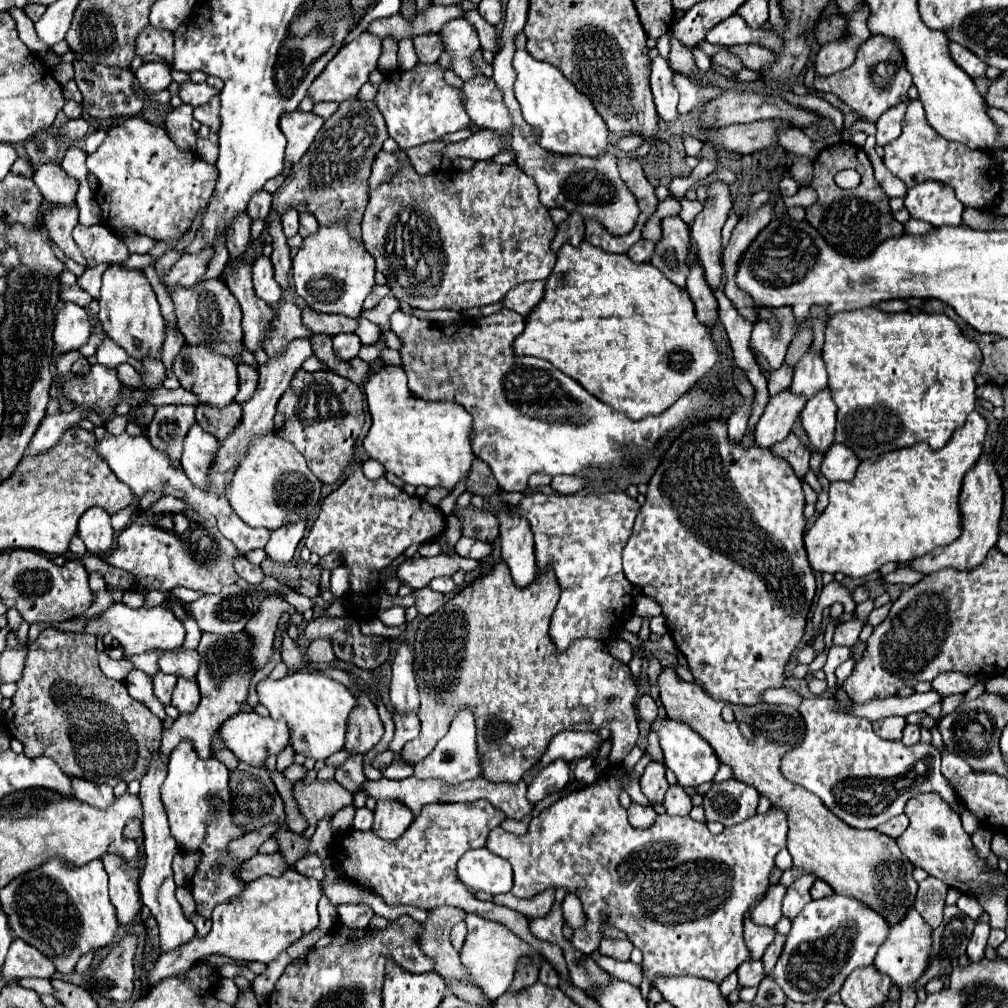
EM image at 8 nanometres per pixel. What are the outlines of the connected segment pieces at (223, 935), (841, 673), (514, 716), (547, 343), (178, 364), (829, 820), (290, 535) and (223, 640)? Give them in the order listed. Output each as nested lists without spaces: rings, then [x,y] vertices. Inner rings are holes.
[[[295,868],[287,870],[283,876],[277,878],[263,876],[259,880],[249,882],[239,900],[233,900],[227,906],[219,904],[213,910],[211,918],[213,928],[207,936],[203,938],[195,936],[179,950],[163,952],[159,956],[151,972],[147,972],[147,986],[153,988],[155,984],[159,984],[159,980],[175,976],[179,970],[187,970],[191,968],[193,962],[211,954],[221,954],[243,962],[263,962],[263,964],[273,962],[293,942],[297,942],[301,936],[317,928],[319,896],[321,896],[321,884],[315,878],[301,876]]]
[[[849,658],[847,662],[843,662],[843,664],[835,670],[835,676],[837,676],[837,686],[839,686],[839,688],[841,688],[841,686],[843,686],[843,682],[847,680],[847,676],[851,676],[853,666],[855,666],[855,662]]]
[[[499,562],[495,564],[493,572],[485,574],[483,578],[475,580],[473,584],[461,588],[459,594],[455,594],[439,612],[427,616],[421,624],[419,624],[419,630],[415,634],[415,642],[413,642],[413,648],[415,648],[415,674],[419,678],[419,696],[421,696],[421,706],[419,706],[419,720],[421,720],[421,732],[419,736],[413,740],[413,742],[407,742],[405,748],[401,750],[401,758],[407,762],[407,764],[417,764],[419,760],[423,760],[427,754],[433,752],[435,744],[439,742],[439,738],[443,738],[447,734],[447,728],[451,726],[451,720],[455,718],[455,712],[459,712],[459,708],[469,708],[475,716],[475,724],[477,724],[477,748],[479,748],[479,760],[483,760],[483,778],[485,780],[491,780],[491,782],[511,782],[511,784],[517,784],[529,770],[531,770],[531,764],[537,764],[539,758],[543,756],[543,752],[547,750],[547,744],[551,742],[551,738],[563,730],[601,730],[603,728],[609,728],[615,736],[613,736],[613,742],[617,742],[617,746],[621,746],[621,750],[617,750],[617,754],[609,756],[609,762],[611,764],[621,764],[623,758],[627,756],[627,752],[635,746],[637,742],[637,722],[635,722],[635,716],[633,716],[633,700],[639,692],[639,682],[633,680],[633,674],[629,670],[629,666],[621,664],[617,658],[613,658],[607,650],[607,646],[601,642],[601,640],[593,640],[593,638],[583,638],[583,640],[575,640],[575,644],[569,646],[567,652],[557,652],[551,638],[549,638],[549,620],[551,620],[551,614],[557,606],[557,596],[559,596],[559,586],[555,582],[555,576],[553,574],[539,574],[533,584],[529,584],[525,590],[523,588],[517,588],[511,580],[511,574],[509,574],[509,568],[505,562]],[[613,702],[613,722],[609,722],[607,718],[607,704]]]
[[[583,242],[581,246],[571,246],[565,244],[559,252],[557,252],[557,262],[555,268],[551,272],[551,276],[547,278],[547,286],[545,286],[545,296],[543,300],[531,310],[531,314],[525,318],[525,330],[523,334],[515,340],[515,354],[521,356],[537,356],[537,358],[545,358],[549,360],[555,368],[563,370],[567,376],[571,376],[573,380],[577,380],[589,394],[595,394],[601,402],[609,404],[613,410],[617,412],[625,412],[629,418],[639,420],[645,418],[649,414],[661,414],[665,412],[673,402],[677,402],[699,378],[703,378],[713,364],[719,360],[715,342],[711,338],[711,330],[701,324],[695,316],[695,306],[687,294],[685,288],[675,288],[675,284],[671,284],[671,280],[667,280],[651,262],[649,264],[635,264],[631,258],[627,258],[625,254],[607,254],[601,248],[595,248],[589,242]]]
[[[185,344],[175,358],[173,374],[181,382],[181,388],[193,392],[197,396],[199,404],[205,404],[205,406],[223,408],[223,406],[231,404],[237,394],[237,366],[235,366],[235,362],[227,356],[215,354],[207,346]]]
[[[671,668],[661,670],[659,694],[663,706],[667,706],[667,716],[671,716],[671,720],[679,720],[691,726],[699,736],[703,736],[703,740],[709,742],[719,762],[731,766],[735,780],[755,786],[761,796],[765,796],[775,808],[787,814],[787,850],[793,856],[793,868],[783,872],[783,886],[789,886],[799,876],[811,872],[815,874],[815,878],[825,880],[837,894],[857,898],[873,910],[881,912],[889,924],[903,920],[909,906],[915,902],[917,882],[911,874],[913,864],[903,856],[897,842],[877,830],[855,830],[843,824],[843,820],[823,808],[823,802],[815,794],[787,782],[787,778],[779,772],[781,758],[803,740],[803,716],[797,708],[757,704],[745,708],[745,718],[737,708],[737,722],[729,724],[721,718],[721,710],[727,704],[707,696],[701,686],[681,680]],[[739,720],[745,720],[745,724],[753,730],[755,738],[751,742],[741,736]]]
[[[299,520],[295,524],[287,524],[279,530],[273,530],[271,538],[265,546],[267,558],[277,562],[277,564],[291,562],[293,554],[295,554],[295,548],[297,548],[299,540],[303,538],[303,532],[305,532],[305,522],[303,520]]]
[[[245,632],[239,634],[227,634],[227,636],[217,636],[217,634],[203,634],[201,644],[199,644],[199,656],[201,656],[201,668],[197,674],[197,684],[201,690],[201,702],[193,714],[181,714],[175,724],[169,730],[163,730],[163,740],[161,740],[161,752],[163,752],[163,762],[167,764],[169,754],[181,740],[191,740],[195,752],[199,758],[209,758],[211,756],[211,740],[217,734],[219,726],[233,714],[241,710],[241,704],[247,698],[247,688],[249,688],[249,636]]]

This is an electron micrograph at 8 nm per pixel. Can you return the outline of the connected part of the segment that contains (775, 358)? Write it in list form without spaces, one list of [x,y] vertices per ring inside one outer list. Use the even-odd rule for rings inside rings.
[[[779,308],[775,310],[775,316],[781,322],[781,330],[779,336],[773,338],[773,328],[771,324],[759,320],[753,328],[753,336],[751,336],[751,350],[763,358],[767,358],[767,362],[771,364],[773,370],[777,370],[787,354],[787,348],[791,344],[793,338],[793,326],[795,326],[795,318],[791,316],[791,308]]]

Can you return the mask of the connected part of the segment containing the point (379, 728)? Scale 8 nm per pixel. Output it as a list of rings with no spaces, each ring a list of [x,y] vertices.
[[[359,692],[357,708],[351,712],[351,718],[349,718],[345,750],[351,756],[365,754],[381,740],[381,736],[383,736],[383,722],[377,714],[377,708],[365,692]]]

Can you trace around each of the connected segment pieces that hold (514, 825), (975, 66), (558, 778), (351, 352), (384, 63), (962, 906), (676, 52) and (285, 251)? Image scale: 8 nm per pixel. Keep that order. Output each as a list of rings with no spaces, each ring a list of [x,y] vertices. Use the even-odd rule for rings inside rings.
[[[527,818],[525,820],[521,820],[521,822],[517,822],[517,820],[505,820],[503,824],[501,824],[501,828],[503,830],[507,830],[507,832],[511,832],[511,834],[517,834],[517,836],[521,836],[521,834],[525,834],[527,832]]]
[[[951,42],[951,56],[953,60],[973,78],[985,78],[987,74],[987,64],[983,60],[979,60],[971,50],[967,50],[965,46],[961,44],[955,44]]]
[[[555,760],[555,764],[549,764],[547,768],[541,768],[537,772],[537,776],[529,782],[529,790],[527,790],[527,798],[537,804],[539,800],[543,800],[545,796],[563,790],[565,784],[571,778],[571,770],[569,764],[565,760]]]
[[[337,334],[333,338],[333,348],[343,360],[351,360],[357,356],[361,348],[361,340],[357,334]]]
[[[395,38],[383,40],[383,54],[379,58],[379,70],[381,72],[397,70],[397,40]]]
[[[965,894],[957,900],[957,908],[959,908],[961,912],[965,912],[969,918],[973,918],[975,922],[977,922],[979,916],[985,912],[983,906],[977,902],[977,898],[973,898],[973,896],[965,896]]]
[[[669,30],[669,38],[671,38],[671,52],[669,52],[669,66],[671,66],[671,70],[675,74],[685,74],[685,76],[693,78],[697,74],[693,48],[687,48],[685,44],[681,44],[681,40],[677,40],[671,30]]]
[[[277,218],[271,226],[269,226],[269,234],[273,236],[273,254],[271,254],[271,262],[275,268],[275,280],[277,284],[287,292],[287,274],[291,270],[291,256],[289,256],[289,246],[287,246],[287,238],[283,234],[281,228],[281,220]]]

